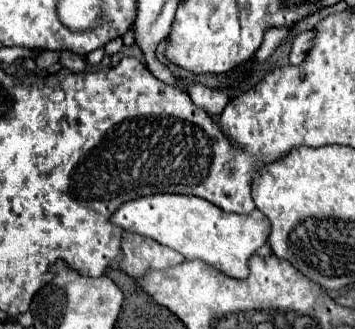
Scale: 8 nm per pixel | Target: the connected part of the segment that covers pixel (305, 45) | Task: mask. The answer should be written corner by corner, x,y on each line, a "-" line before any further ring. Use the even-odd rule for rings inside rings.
306,30
306,32
300,32
296,36
296,56
292,54
290,56
290,62
292,64
302,64
302,60
306,60
306,52
312,50
312,38
314,38
314,30

